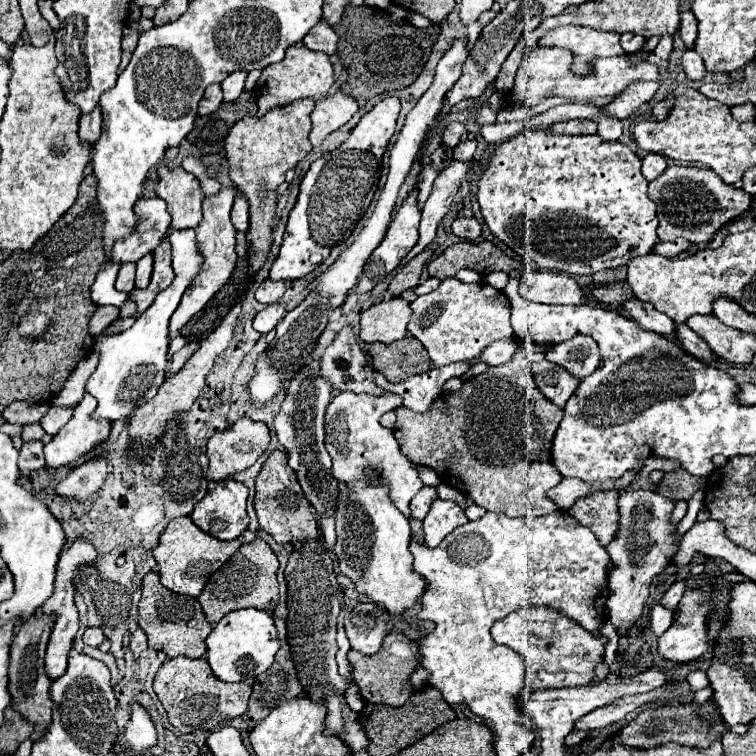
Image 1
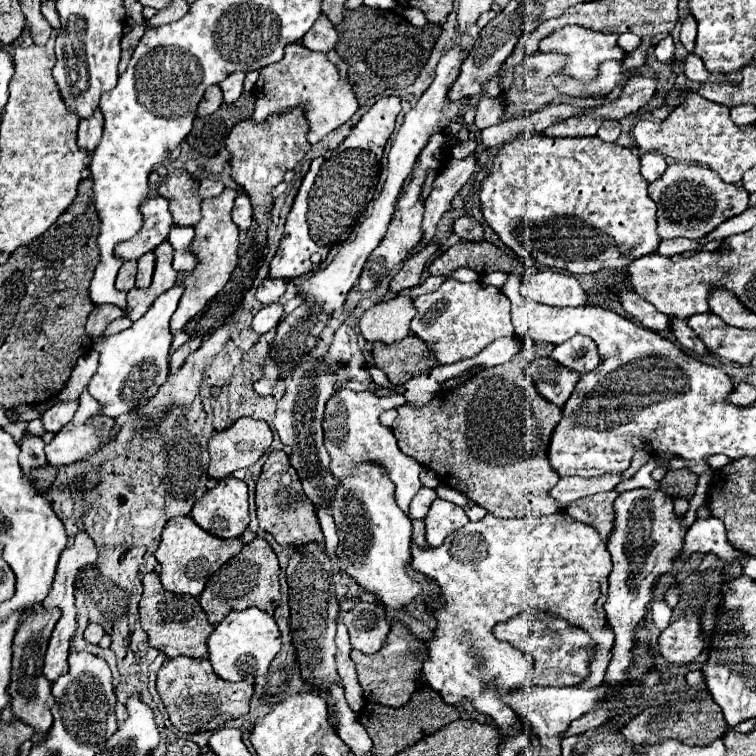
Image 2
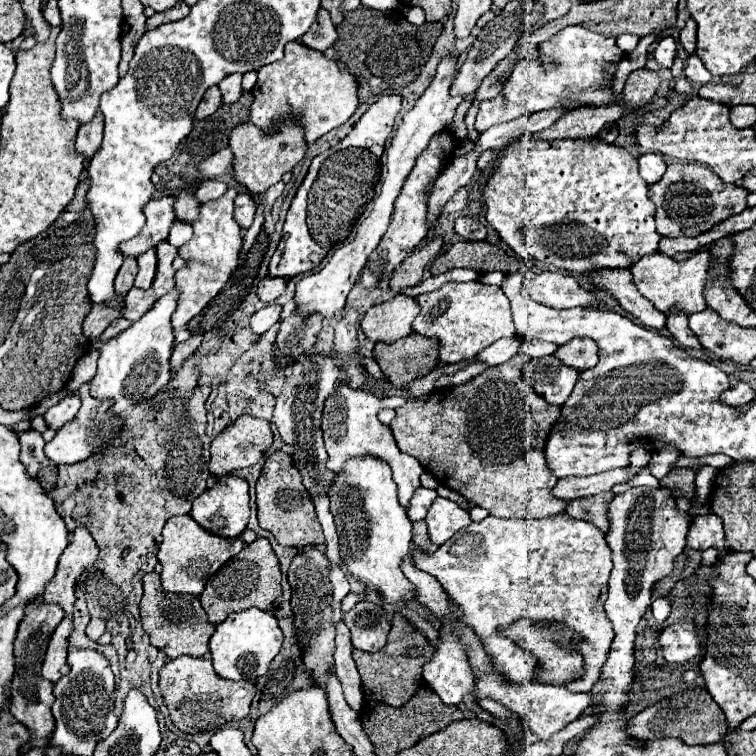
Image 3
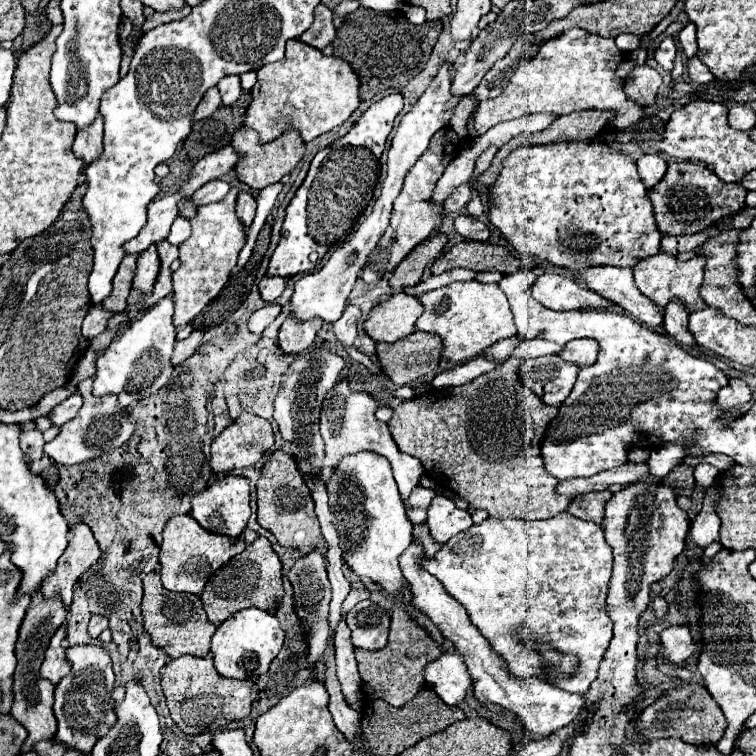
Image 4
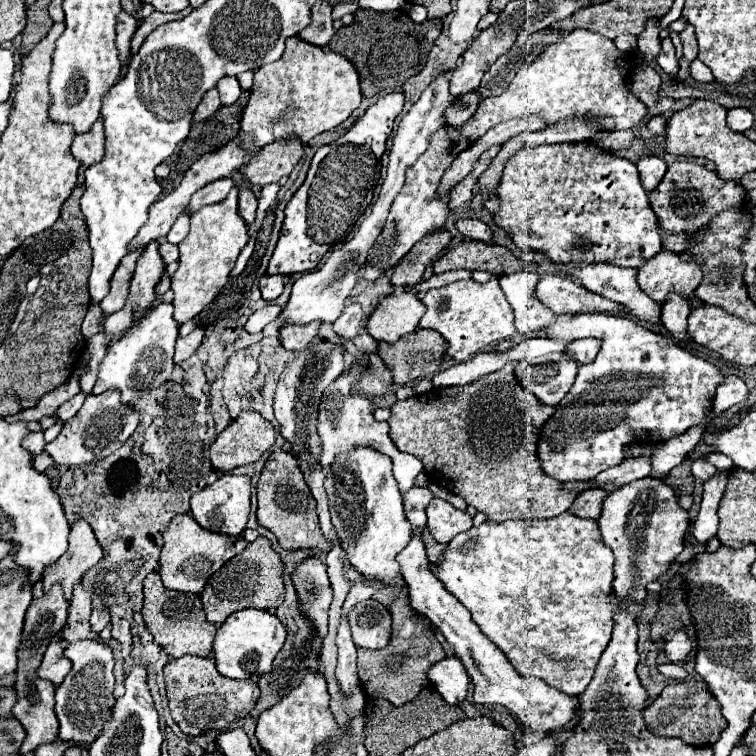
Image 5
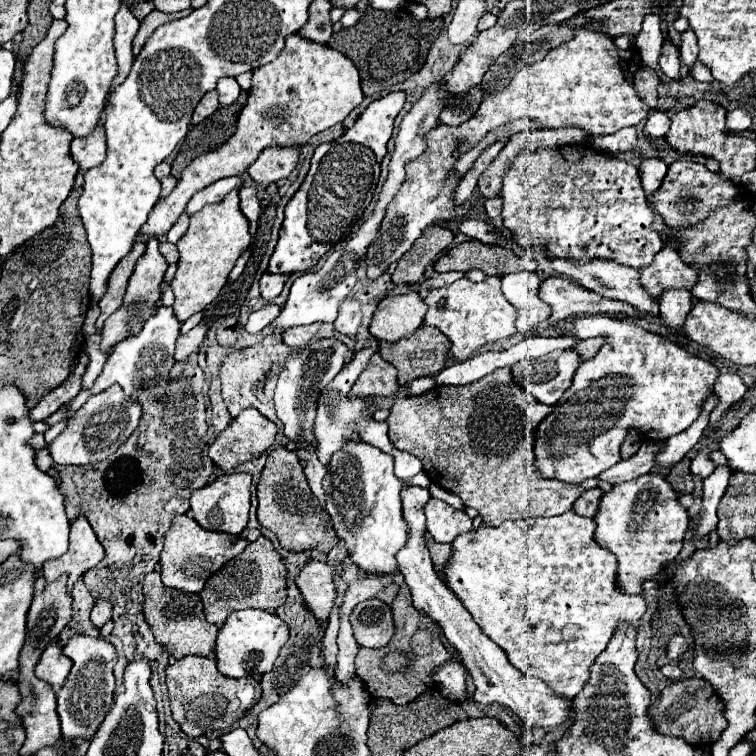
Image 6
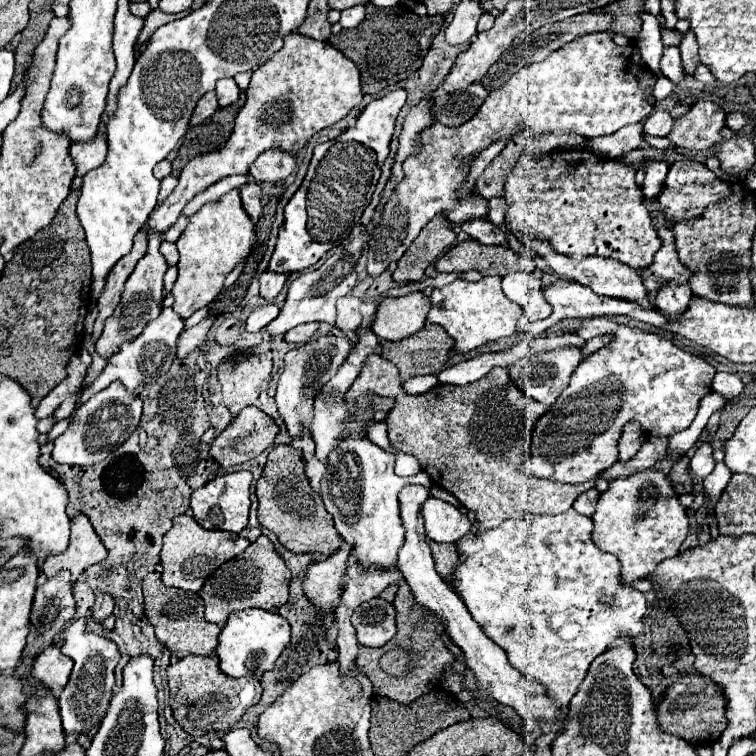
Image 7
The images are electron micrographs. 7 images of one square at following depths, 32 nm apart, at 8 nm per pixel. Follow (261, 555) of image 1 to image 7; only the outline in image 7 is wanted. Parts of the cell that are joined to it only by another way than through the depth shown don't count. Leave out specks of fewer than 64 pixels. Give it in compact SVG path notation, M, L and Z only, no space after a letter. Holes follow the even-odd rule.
M260 536L242 554L222 564L206 580L204 588L200 590L200 596L206 606L206 620L222 626L234 610L264 608L268 612L276 612L288 600L288 580L290 570L286 568L280 554L274 550L274 544L266 536Z

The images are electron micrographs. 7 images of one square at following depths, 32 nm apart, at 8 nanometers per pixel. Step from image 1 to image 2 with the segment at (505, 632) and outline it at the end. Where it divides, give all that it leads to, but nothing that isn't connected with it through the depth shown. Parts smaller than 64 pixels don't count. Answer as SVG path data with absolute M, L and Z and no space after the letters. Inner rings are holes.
M530 610L496 624L492 632L498 640L512 644L530 658L530 682L534 686L576 686L590 674L592 656L588 652L594 650L596 644L584 630L568 624L564 618Z

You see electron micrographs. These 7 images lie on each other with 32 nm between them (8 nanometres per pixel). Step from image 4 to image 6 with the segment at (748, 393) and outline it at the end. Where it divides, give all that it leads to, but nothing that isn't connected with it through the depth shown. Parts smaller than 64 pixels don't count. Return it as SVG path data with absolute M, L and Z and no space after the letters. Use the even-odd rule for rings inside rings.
M720 374L718 382L716 382L716 388L714 388L714 394L718 398L718 406L712 410L709 418L709 426L715 427L717 422L720 421L722 414L734 406L736 402L740 402L746 394L746 386L742 382L742 378L738 374Z

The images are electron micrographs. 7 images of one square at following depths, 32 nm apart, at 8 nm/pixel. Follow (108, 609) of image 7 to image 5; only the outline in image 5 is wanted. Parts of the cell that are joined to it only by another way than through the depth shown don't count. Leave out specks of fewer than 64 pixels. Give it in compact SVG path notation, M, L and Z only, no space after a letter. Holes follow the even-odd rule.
M94 610L90 616L92 634L100 634L106 626L108 626L108 612L106 610Z

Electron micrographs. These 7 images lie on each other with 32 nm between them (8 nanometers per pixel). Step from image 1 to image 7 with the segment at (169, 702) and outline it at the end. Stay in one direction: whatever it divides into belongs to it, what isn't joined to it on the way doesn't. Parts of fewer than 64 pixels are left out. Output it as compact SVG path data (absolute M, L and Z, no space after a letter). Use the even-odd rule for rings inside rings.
M186 656L166 668L170 706L176 722L190 736L204 736L208 732L228 732L244 712L262 696L262 686L256 678L246 676L232 680L218 668L216 656Z

